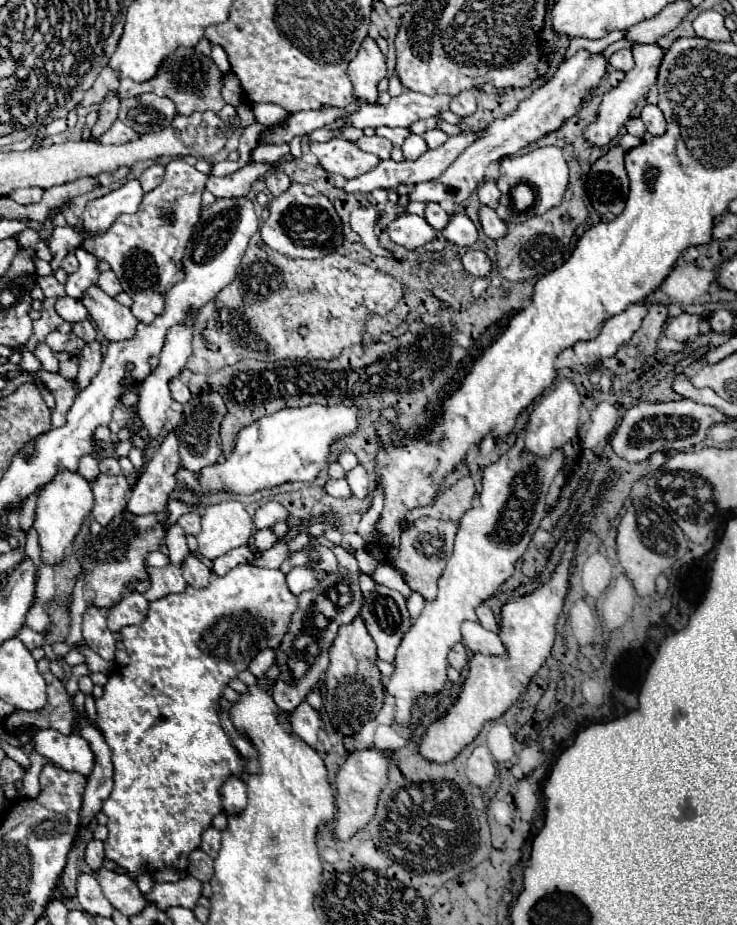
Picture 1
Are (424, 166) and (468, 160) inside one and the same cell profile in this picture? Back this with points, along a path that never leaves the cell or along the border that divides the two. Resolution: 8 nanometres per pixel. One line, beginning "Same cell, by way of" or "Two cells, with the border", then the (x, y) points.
Two cells, with the border (412, 187), (418, 182), (433, 180), (441, 176), (468, 146), (471, 146), (476, 140), (483, 138), (485, 129)

